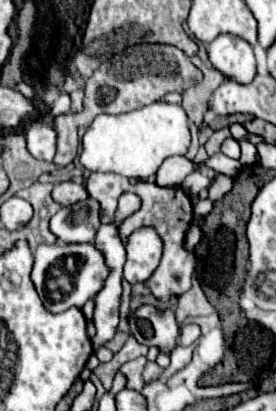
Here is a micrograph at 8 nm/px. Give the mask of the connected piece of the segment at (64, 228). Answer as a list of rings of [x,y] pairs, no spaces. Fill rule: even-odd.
[[[87,197],[75,205],[63,207],[51,219],[51,231],[59,241],[93,241],[97,229],[101,227],[101,205]]]

